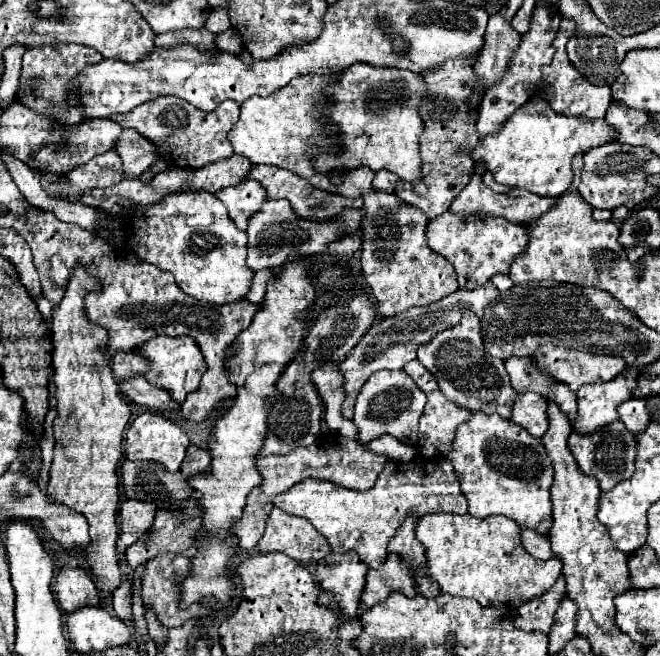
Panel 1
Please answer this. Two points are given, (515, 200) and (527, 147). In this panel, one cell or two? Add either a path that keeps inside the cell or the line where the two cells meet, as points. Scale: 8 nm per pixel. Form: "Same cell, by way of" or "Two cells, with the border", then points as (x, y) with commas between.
Two cells, with the border (513, 187), (522, 188), (524, 191), (532, 192), (534, 195), (546, 196), (547, 198), (558, 198)

